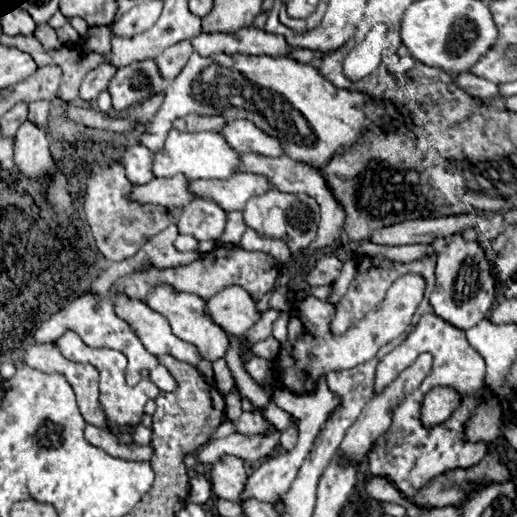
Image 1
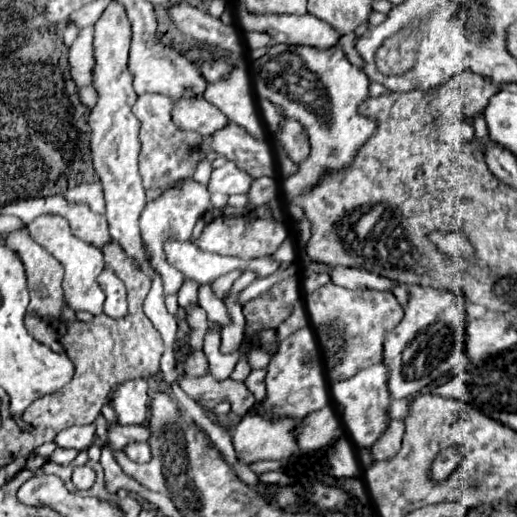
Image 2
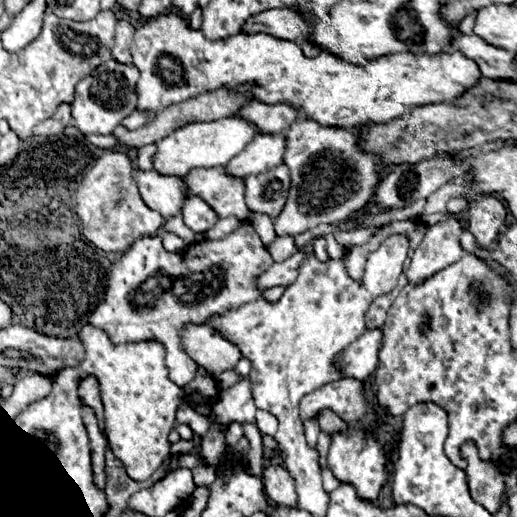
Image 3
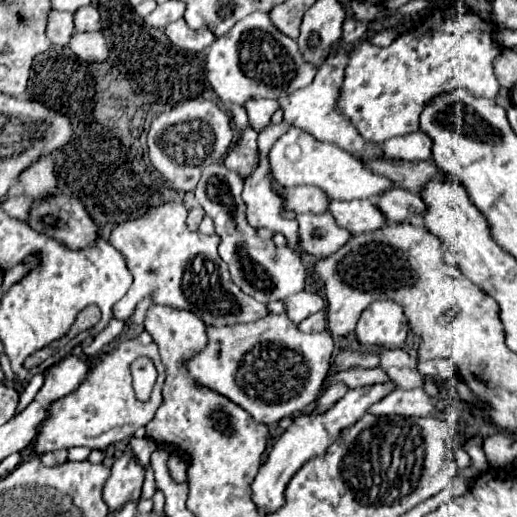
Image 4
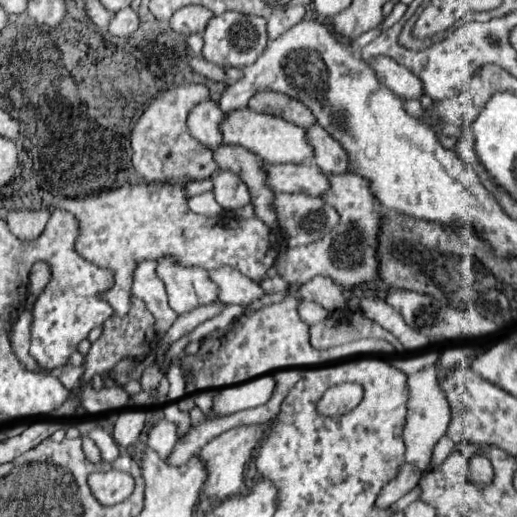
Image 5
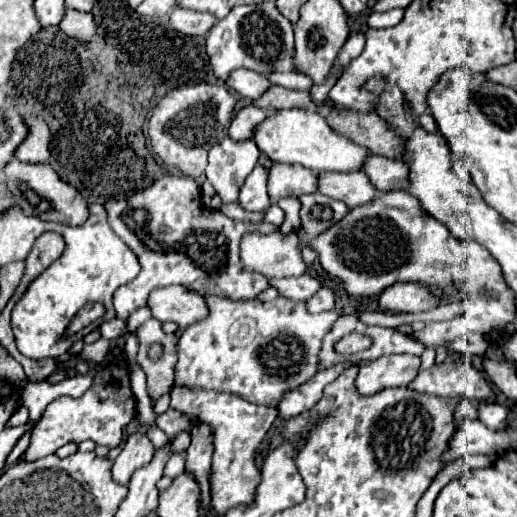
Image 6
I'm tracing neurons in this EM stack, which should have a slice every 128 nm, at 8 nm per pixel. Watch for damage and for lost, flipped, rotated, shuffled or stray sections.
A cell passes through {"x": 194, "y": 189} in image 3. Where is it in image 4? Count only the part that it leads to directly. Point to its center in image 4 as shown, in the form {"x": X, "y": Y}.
{"x": 304, "y": 199}

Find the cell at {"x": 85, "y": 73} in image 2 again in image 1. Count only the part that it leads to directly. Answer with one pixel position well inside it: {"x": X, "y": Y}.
{"x": 0, "y": 151}

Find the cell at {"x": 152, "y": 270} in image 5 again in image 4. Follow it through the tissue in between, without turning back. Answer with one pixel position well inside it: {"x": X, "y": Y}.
{"x": 225, "y": 449}

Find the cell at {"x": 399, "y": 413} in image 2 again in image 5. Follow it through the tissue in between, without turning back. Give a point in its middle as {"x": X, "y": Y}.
{"x": 428, "y": 418}

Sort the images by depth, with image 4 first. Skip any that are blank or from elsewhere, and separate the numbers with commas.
4, 6, 3, 5, 1, 2

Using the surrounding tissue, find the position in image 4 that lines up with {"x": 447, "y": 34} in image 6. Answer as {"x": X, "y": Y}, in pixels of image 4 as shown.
{"x": 441, "y": 57}

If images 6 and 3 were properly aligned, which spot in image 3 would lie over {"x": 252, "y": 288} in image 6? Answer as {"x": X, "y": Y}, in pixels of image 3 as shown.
{"x": 272, "y": 285}

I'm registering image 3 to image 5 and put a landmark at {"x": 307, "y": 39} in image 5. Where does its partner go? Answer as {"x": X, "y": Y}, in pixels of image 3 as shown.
{"x": 151, "y": 54}

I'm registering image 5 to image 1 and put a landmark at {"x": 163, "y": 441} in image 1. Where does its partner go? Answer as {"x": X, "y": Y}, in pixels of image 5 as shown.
{"x": 87, "y": 368}

